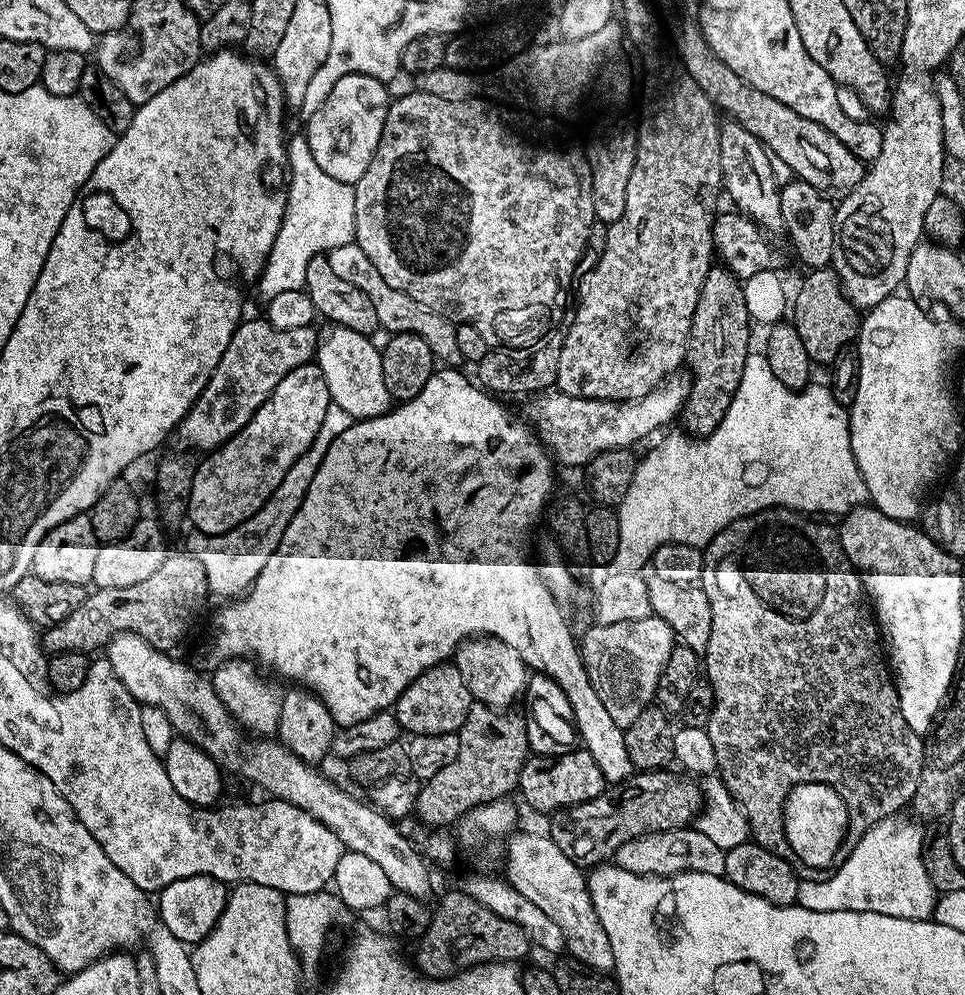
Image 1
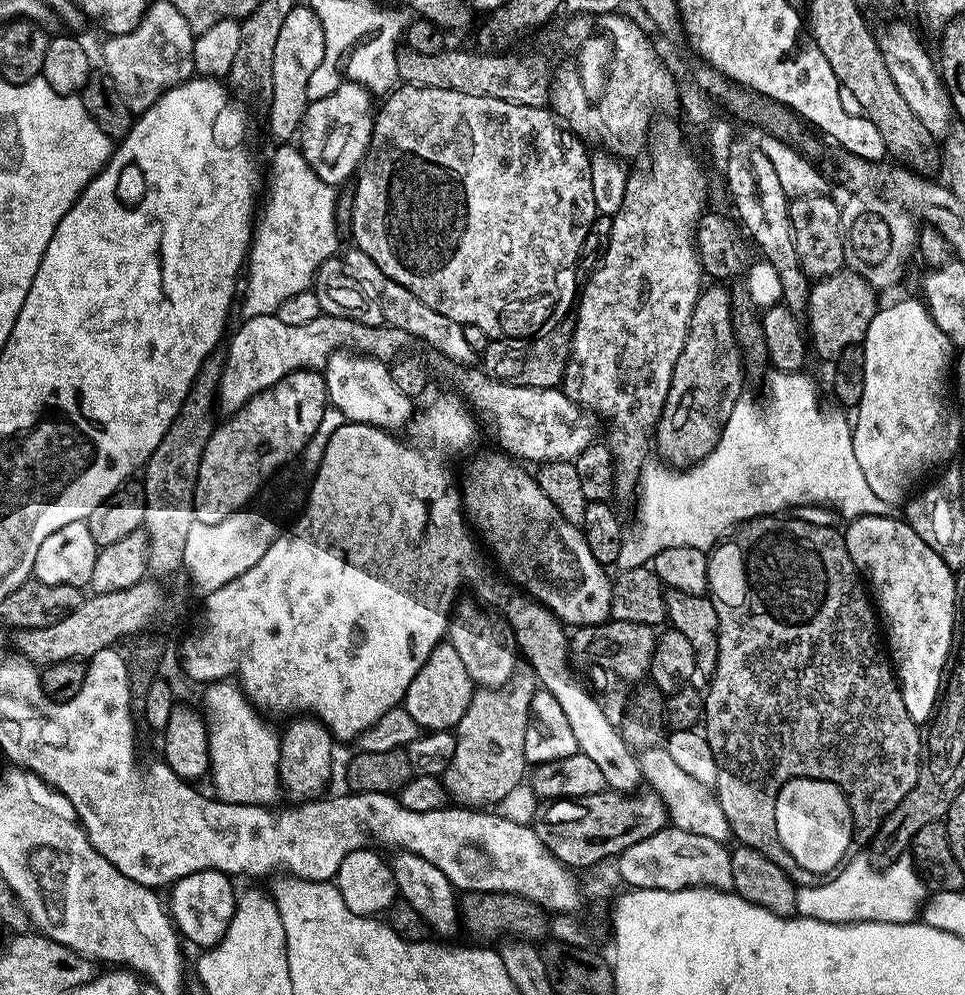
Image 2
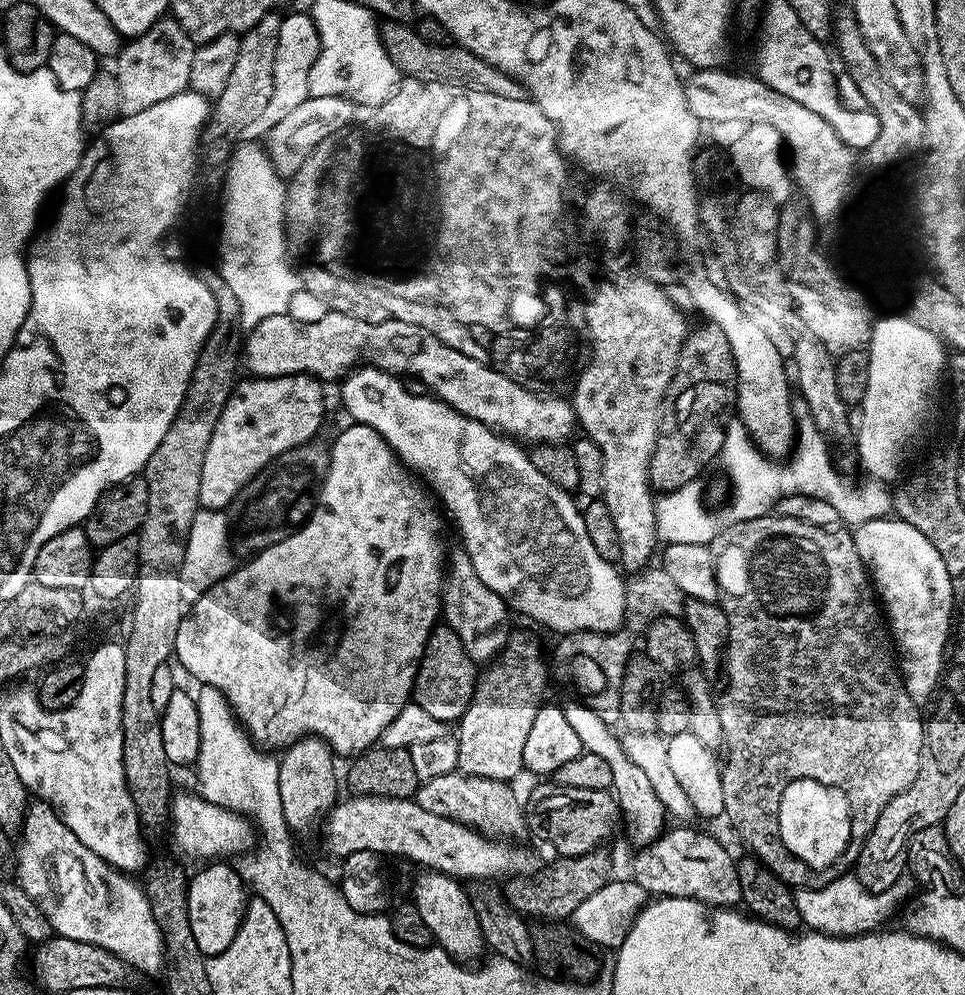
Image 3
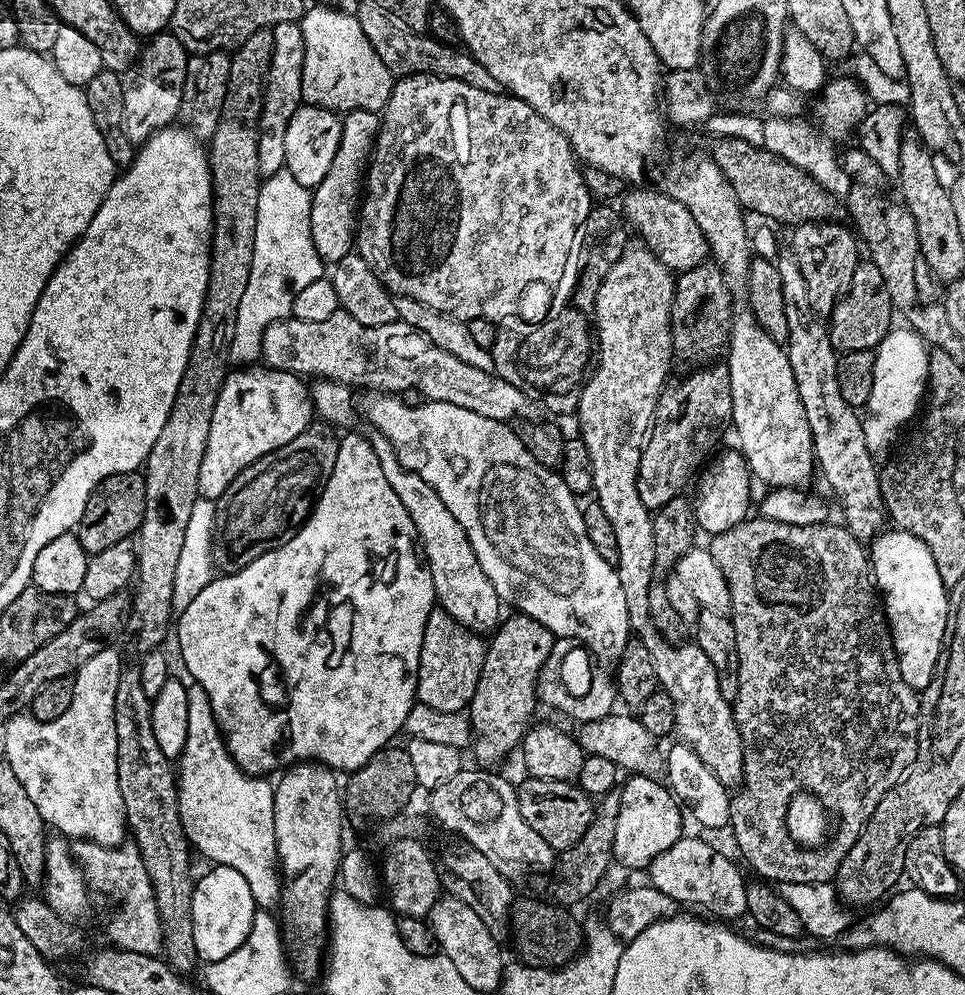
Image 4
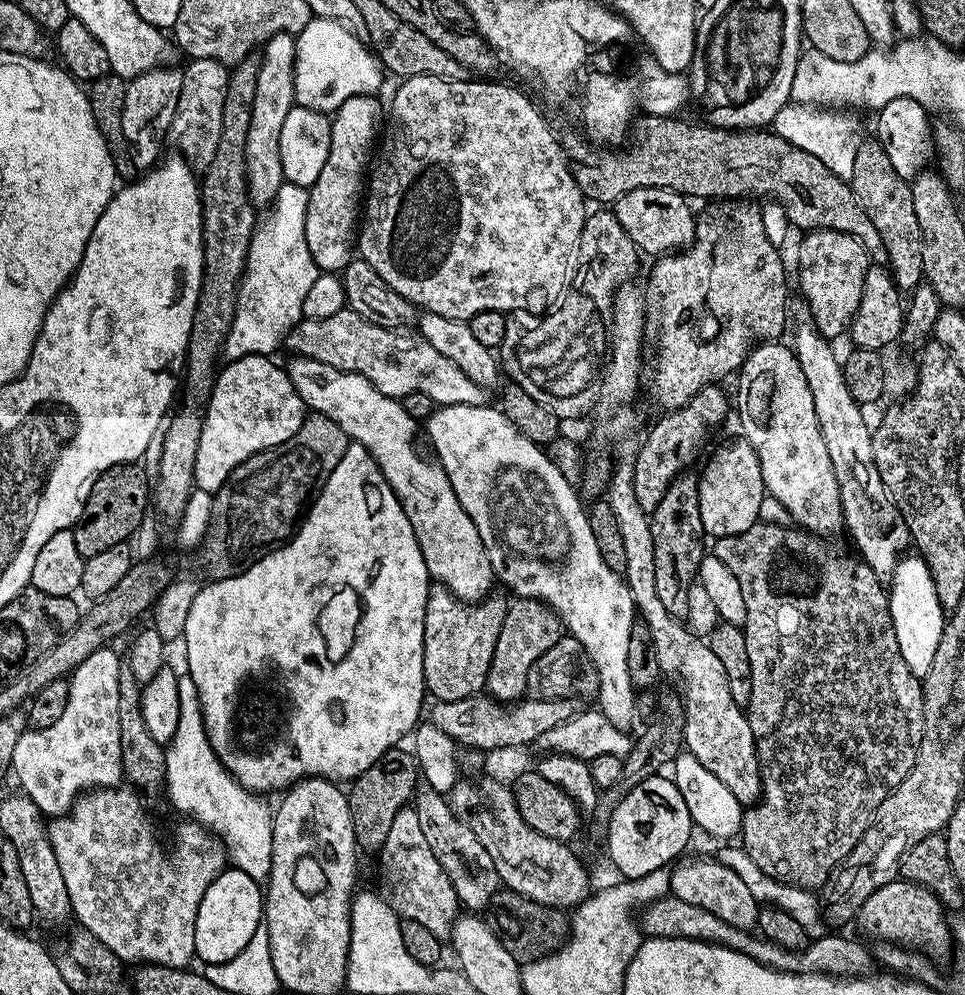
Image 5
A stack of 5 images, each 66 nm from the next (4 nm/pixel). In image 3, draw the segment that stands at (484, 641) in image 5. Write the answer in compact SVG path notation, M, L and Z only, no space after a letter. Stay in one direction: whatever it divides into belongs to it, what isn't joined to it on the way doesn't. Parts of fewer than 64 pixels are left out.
M447 626L433 628L424 647L424 656L420 659L420 669L416 672L414 701L431 717L447 722L459 721L476 689L478 668L464 652L464 648L455 633Z

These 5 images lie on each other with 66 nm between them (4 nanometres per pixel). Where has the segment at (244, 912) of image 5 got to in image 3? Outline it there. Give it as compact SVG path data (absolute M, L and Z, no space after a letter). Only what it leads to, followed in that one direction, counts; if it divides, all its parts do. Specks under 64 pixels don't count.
M204 866L200 873L194 875L188 881L188 913L190 914L190 930L194 930L194 942L198 942L198 950L202 950L205 957L222 954L232 942L234 942L240 924L244 921L244 909L246 907L246 885L240 879L239 871L232 868L212 868L216 866Z

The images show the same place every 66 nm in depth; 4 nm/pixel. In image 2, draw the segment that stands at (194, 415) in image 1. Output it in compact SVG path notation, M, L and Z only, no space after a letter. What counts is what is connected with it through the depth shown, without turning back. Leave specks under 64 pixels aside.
M274 314L250 316L243 322L245 324L233 334L232 341L231 336L227 341L228 348L226 344L218 393L218 408L219 411L224 411L224 414L235 414L239 408L246 406L246 402L253 400L258 393L273 388L291 372L323 370L330 357L338 351L347 350L362 356L372 356L375 360L392 362L403 353L400 351L410 344L409 336L397 328L375 328L348 318L323 314L314 318L314 322L306 322L306 326L290 326Z

